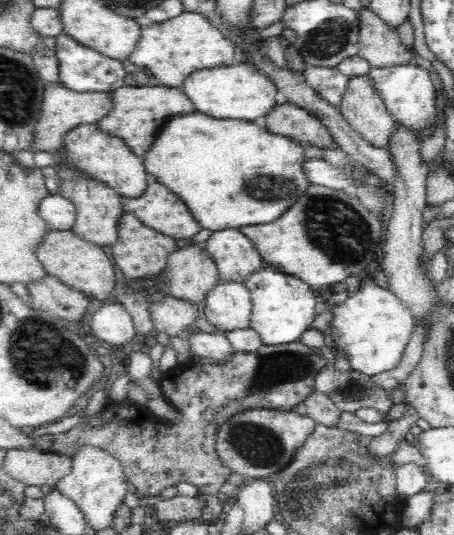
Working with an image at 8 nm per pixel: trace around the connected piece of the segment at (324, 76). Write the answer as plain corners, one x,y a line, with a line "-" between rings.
310,66
304,71
304,76
321,99
340,107
344,91
348,87
348,77
338,67

